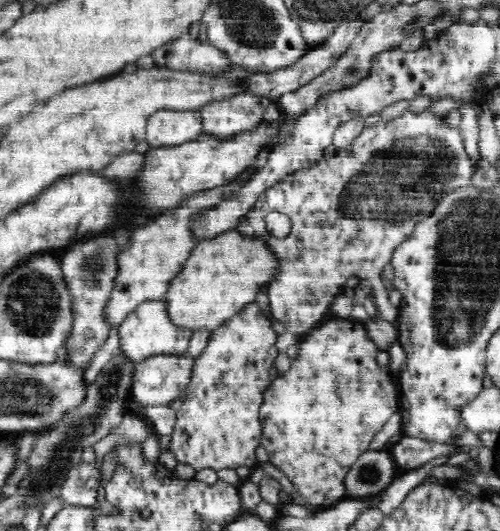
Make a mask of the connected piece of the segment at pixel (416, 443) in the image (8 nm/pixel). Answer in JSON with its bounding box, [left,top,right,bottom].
[389,435,461,473]

